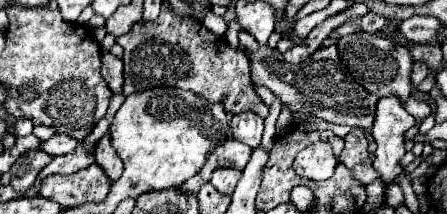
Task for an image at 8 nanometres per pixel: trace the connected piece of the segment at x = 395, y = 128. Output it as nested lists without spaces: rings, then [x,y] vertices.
[[[397,96],[379,98],[371,130],[371,136],[377,142],[377,158],[373,160],[373,166],[387,184],[391,184],[403,170],[399,166],[399,160],[405,154],[403,136],[411,126],[415,126],[415,118],[403,108]]]

